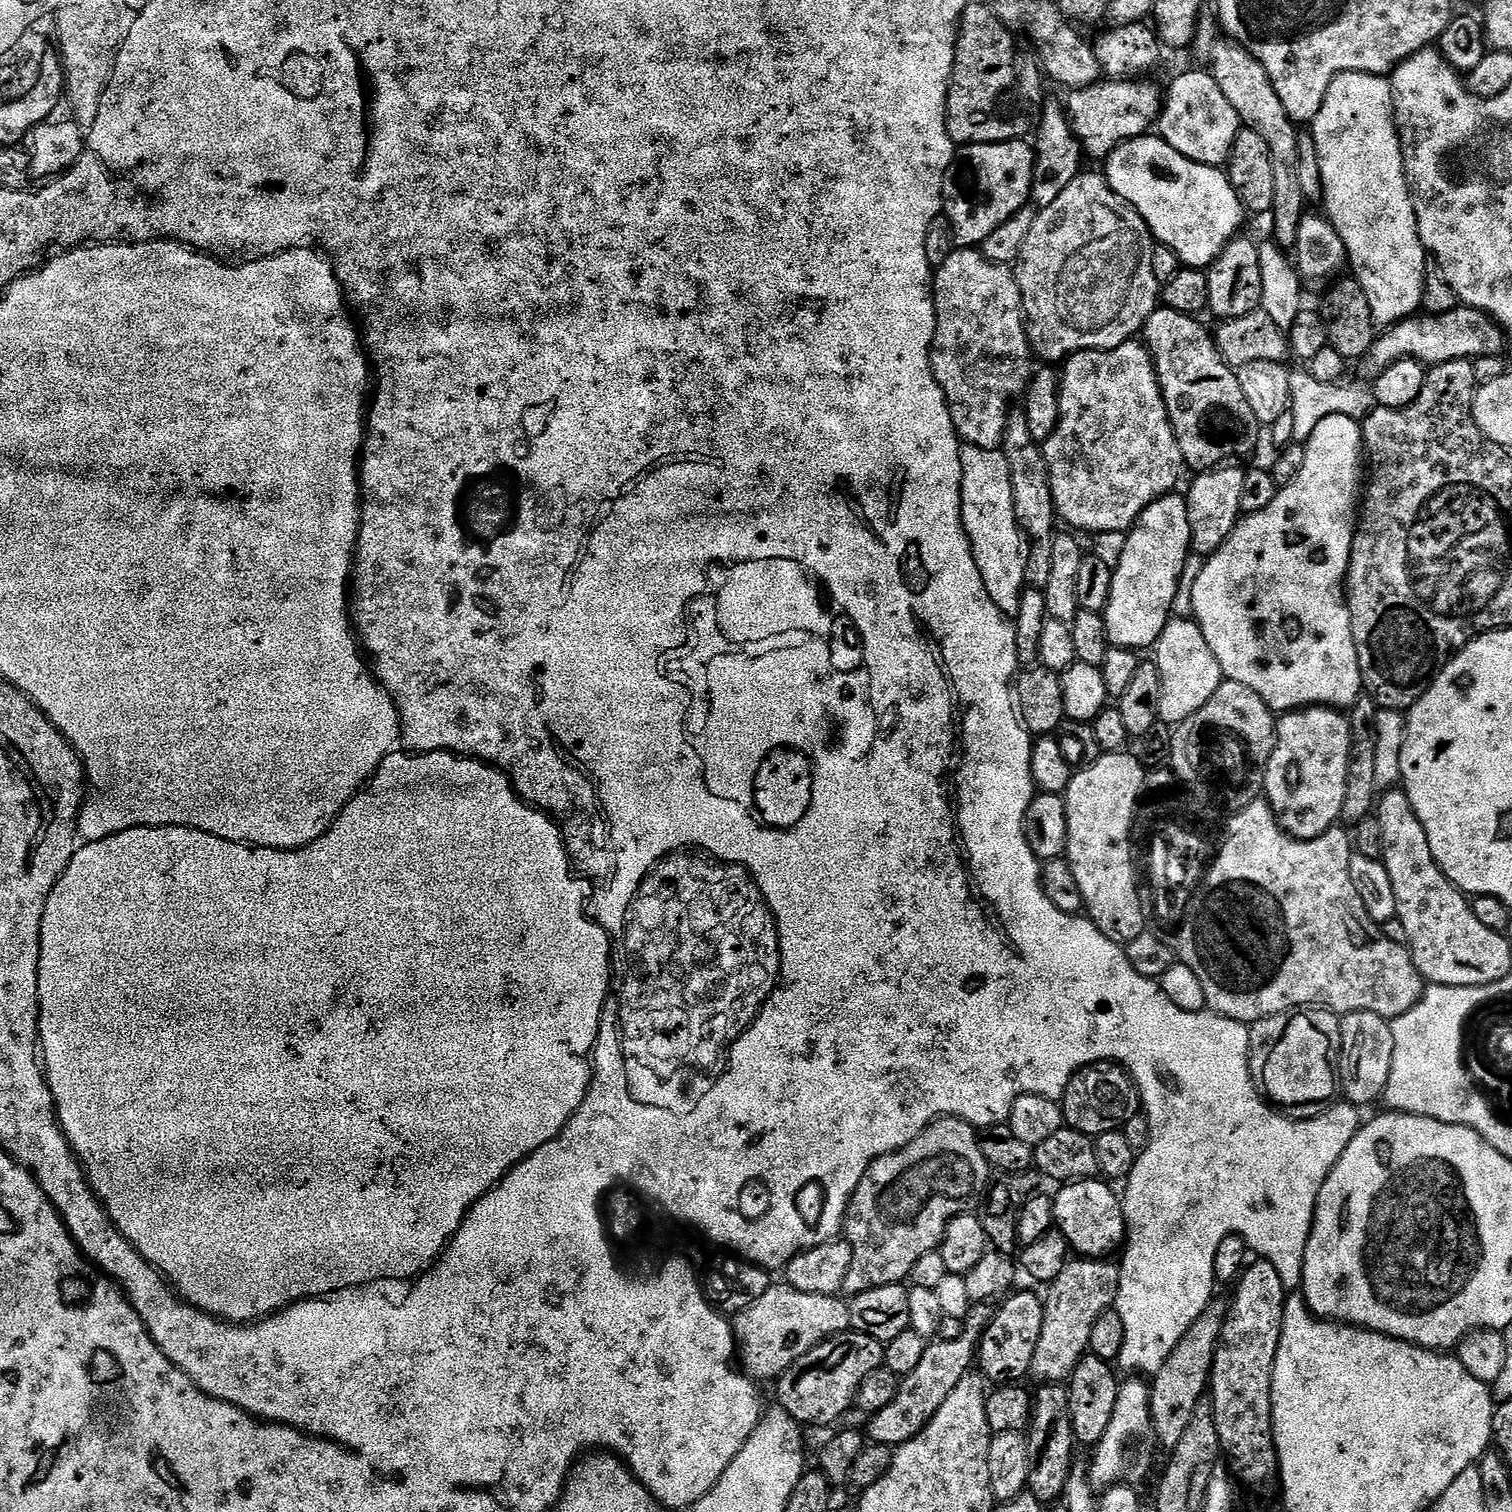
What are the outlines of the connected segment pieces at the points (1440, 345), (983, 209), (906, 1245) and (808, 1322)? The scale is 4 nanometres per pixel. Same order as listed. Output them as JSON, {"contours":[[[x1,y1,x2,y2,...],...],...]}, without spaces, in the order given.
{"contours":[[[1459,306,1440,315,1417,314,1381,331,1372,345,1370,361,1373,373,1379,374,1399,360,1418,360,1425,366,1445,364,1451,360,1475,361,1476,356,1496,356,1504,348,1504,329,1486,312]],[[1003,139,994,144,973,143,968,152,968,164,976,175,976,205,967,212,958,201,947,201,946,215,952,223,954,240,965,248,976,248,998,230,1014,214,1029,203,1032,184,1036,181,1036,149,1027,139]],[[946,1116,928,1125,928,1129,914,1142,897,1152,879,1156,858,1184,858,1190,848,1204,844,1221,844,1232,848,1245,852,1247,852,1262,846,1276,843,1291,849,1297,891,1284,904,1284,911,1277,915,1264,924,1255,937,1251,944,1241,944,1232,956,1216,963,1216,980,1200,988,1188,990,1165,980,1149,977,1129,964,1120]],[[780,1282,766,1290,754,1306,746,1306,746,1310,735,1313,734,1331,748,1363,747,1375,757,1382,779,1381,786,1370,793,1368,817,1344,849,1331,852,1319,848,1304,840,1299,839,1295,802,1294,802,1290,794,1290]]]}

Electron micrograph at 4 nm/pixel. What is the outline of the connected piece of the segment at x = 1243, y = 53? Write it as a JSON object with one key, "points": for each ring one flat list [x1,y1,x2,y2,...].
{"points":[[1224,38,1212,52,1210,71,1222,94,1226,94,1230,106,1238,110,1243,127,1254,130,1254,134,1262,134,1262,138,1266,138,1266,146,1270,146,1270,158,1274,162,1274,202,1270,213,1272,224,1276,227,1274,240,1281,246,1295,245,1299,224,1306,215,1306,201,1299,174,1301,133,1286,114,1286,106,1282,106,1282,98,1278,98,1278,90,1274,90,1270,74,1245,45]]}

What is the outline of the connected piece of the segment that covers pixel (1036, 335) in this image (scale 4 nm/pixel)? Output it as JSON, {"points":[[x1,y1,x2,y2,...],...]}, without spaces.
{"points":[[1081,171,1080,175,1074,178,1074,182,1070,182,1070,186,1066,186,1066,190,1062,190,1062,194,1058,194,1058,198,1054,198,1054,202,1050,202,1050,206,1037,211,1034,226,1030,228,1030,234,1026,236,1026,242,1020,251,1019,261,1014,268,1016,280,1020,283,1020,293,1024,299,1026,327,1033,353,1039,359,1041,356,1044,362,1056,362,1052,360,1063,362,1073,352,1094,352,1117,348,1133,339,1143,329,1145,322,1152,317,1152,313,1156,311,1162,300,1162,280,1158,275,1158,252,1156,256,1155,247,1157,248,1157,245,1154,243,1154,237,1148,228,1148,223,1140,217,1138,210,1134,210,1112,189,1108,184,1107,175,1100,173,1099,176,1096,172]]}

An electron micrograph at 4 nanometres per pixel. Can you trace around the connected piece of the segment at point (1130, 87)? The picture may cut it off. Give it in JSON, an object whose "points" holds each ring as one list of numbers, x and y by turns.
{"points":[[1108,78,1088,88,1071,93,1066,111,1080,147,1094,159,1103,161,1119,144,1145,135,1157,123,1162,111,1162,88,1151,84,1151,79]]}

